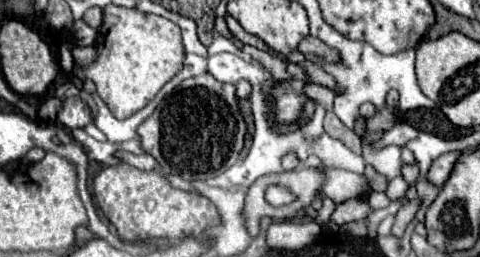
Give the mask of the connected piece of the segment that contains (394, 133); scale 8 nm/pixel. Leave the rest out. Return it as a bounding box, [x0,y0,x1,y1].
[374,123,418,147]

